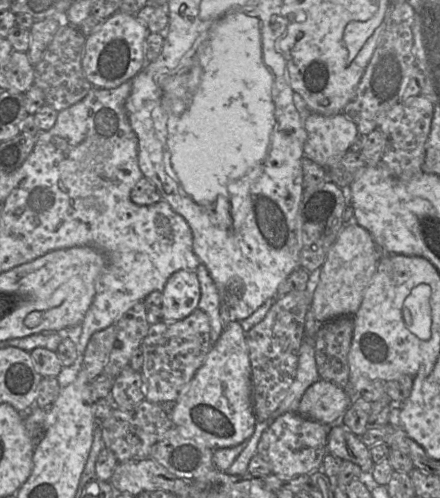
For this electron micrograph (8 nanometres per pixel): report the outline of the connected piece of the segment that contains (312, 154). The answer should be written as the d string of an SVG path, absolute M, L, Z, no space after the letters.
M309 111L303 124L306 131L304 157L310 158L326 169L351 149L352 143L359 135L356 124L344 113L325 116Z

